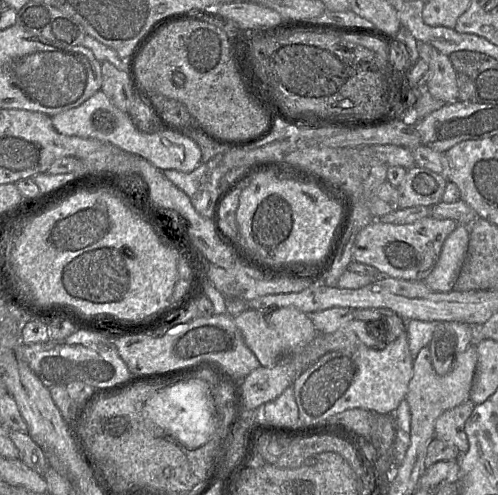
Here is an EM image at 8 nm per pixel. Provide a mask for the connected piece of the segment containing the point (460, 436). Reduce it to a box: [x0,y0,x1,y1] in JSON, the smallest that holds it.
[435,399,475,454]

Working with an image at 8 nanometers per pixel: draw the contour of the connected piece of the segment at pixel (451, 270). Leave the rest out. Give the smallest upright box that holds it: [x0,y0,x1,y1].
[423,224,470,292]

